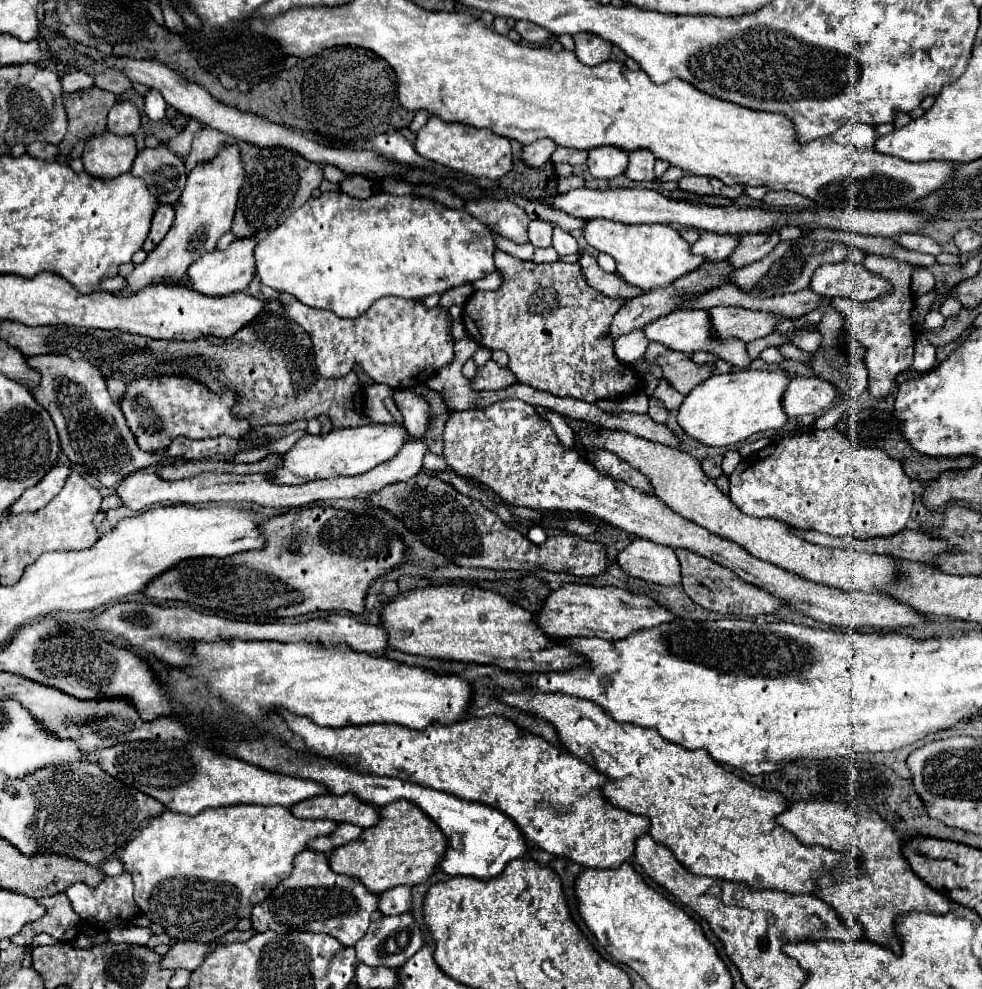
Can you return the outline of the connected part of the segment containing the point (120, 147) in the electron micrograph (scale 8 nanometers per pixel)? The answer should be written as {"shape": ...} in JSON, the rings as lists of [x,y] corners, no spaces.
{"shape":[[[103,131],[85,143],[83,165],[93,177],[111,179],[127,173],[137,157],[137,141],[133,135],[115,135]]]}

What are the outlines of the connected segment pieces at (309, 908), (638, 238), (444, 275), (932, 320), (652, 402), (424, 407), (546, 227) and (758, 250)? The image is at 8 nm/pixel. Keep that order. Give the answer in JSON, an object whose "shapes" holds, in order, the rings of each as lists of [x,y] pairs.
{"shapes":[[[[305,849],[295,863],[295,869],[287,881],[277,885],[277,889],[267,897],[267,901],[255,905],[251,913],[253,929],[291,933],[291,931],[311,931],[311,933],[331,933],[341,945],[355,945],[371,923],[371,913],[379,907],[379,895],[371,893],[359,879],[351,875],[339,875],[331,871],[329,857],[325,853]]],[[[591,219],[587,221],[583,233],[587,243],[597,251],[611,255],[617,263],[617,273],[629,285],[639,287],[643,293],[663,289],[705,263],[705,257],[695,255],[691,245],[669,225],[627,225],[607,219]]],[[[329,191],[321,193],[317,199],[311,197],[279,225],[275,233],[259,241],[255,247],[255,261],[263,285],[291,293],[303,305],[329,309],[339,317],[359,317],[373,301],[385,295],[425,299],[433,293],[441,295],[447,289],[483,279],[497,269],[493,251],[495,243],[487,225],[471,217],[465,209],[449,209],[433,199],[413,195],[399,197],[385,191],[367,199],[357,199],[343,191]]],[[[933,309],[933,311],[929,311],[929,313],[927,313],[923,324],[923,329],[926,331],[939,330],[941,323],[943,323],[943,319],[945,319],[945,317],[941,315],[941,312]]],[[[649,397],[649,417],[653,419],[653,421],[657,421],[657,423],[665,423],[667,421],[667,417],[669,417],[669,411],[661,405],[661,401],[659,399],[655,399],[655,397]]],[[[403,389],[393,393],[395,405],[403,415],[403,425],[407,425],[411,437],[421,437],[429,429],[429,403],[417,395],[413,389]]],[[[531,221],[529,223],[529,243],[535,247],[549,247],[551,245],[551,235],[553,235],[553,225],[547,221]]],[[[773,231],[771,235],[767,235],[767,233],[761,233],[761,235],[743,235],[741,241],[739,241],[739,247],[733,251],[729,261],[735,267],[743,267],[743,265],[755,263],[761,257],[765,257],[779,241],[781,241],[781,237],[779,237],[777,231]]]]}

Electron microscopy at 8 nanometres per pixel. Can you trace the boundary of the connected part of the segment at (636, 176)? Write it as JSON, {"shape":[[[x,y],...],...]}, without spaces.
{"shape":[[[647,149],[629,151],[629,165],[627,165],[625,175],[631,181],[637,181],[637,183],[641,183],[641,181],[653,181],[655,179],[653,163],[655,163],[655,157],[651,155],[651,151],[647,151]]]}

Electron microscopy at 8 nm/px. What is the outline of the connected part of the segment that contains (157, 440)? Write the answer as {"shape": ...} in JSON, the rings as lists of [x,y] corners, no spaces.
{"shape":[[[153,377],[135,379],[129,383],[127,393],[121,401],[121,411],[143,451],[165,451],[169,441],[177,435],[189,439],[205,439],[217,435],[229,435],[239,439],[247,435],[249,423],[239,421],[231,415],[233,403],[235,393],[229,389],[223,393],[223,397],[219,397],[207,387],[187,381],[185,377]]]}

